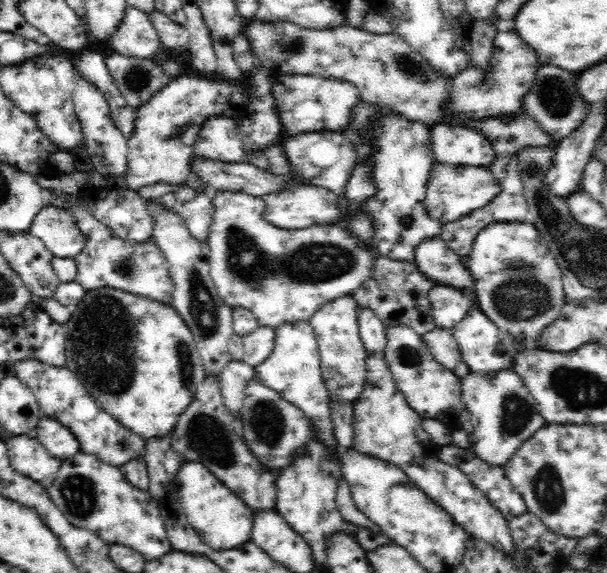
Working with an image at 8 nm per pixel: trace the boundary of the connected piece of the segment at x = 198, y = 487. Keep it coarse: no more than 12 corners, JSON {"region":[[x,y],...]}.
{"region":[[202,463],[167,496],[213,549],[250,541],[255,511]]}

